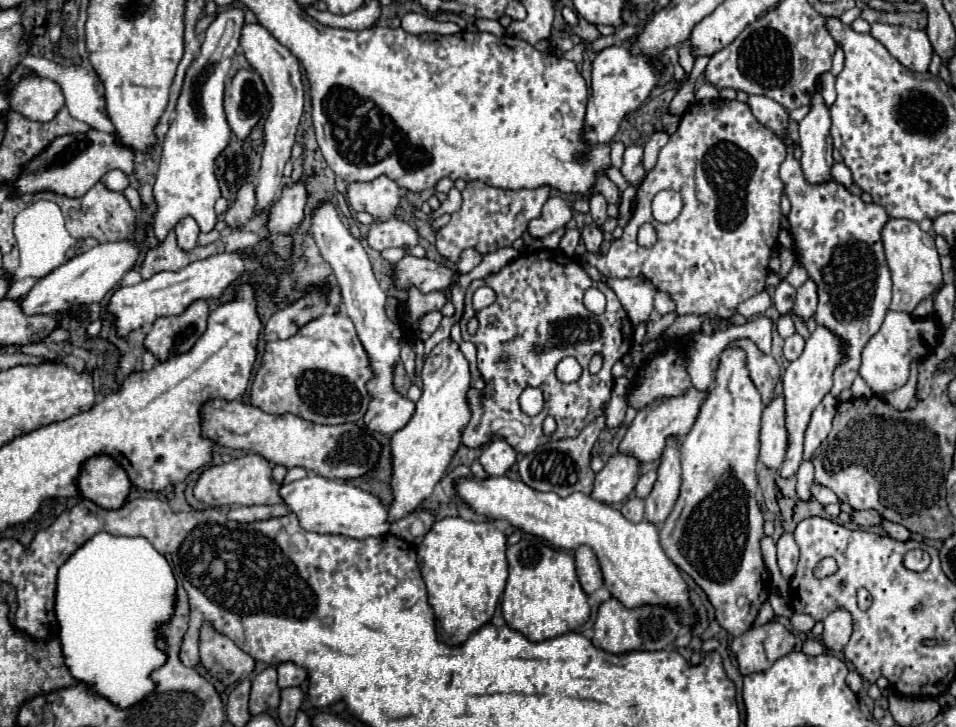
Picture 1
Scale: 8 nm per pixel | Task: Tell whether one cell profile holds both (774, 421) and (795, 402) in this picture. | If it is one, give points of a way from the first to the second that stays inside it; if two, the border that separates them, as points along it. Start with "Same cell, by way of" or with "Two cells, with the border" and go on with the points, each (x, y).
Two cells, with the border (779, 471), (784, 463), (789, 444), (788, 429), (785, 425), (785, 398), (781, 393)

